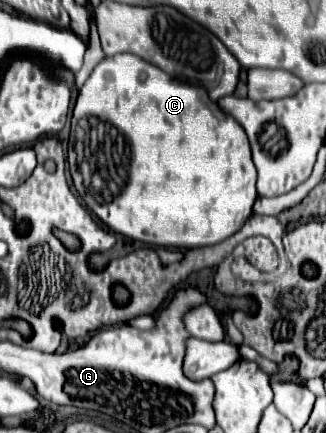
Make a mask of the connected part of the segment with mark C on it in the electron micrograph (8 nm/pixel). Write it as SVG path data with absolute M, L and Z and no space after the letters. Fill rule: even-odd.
M118 54L118 56L106 56L100 64L96 64L96 68L92 70L90 78L84 82L84 86L80 88L78 92L78 100L76 100L76 106L74 106L74 116L71 118L71 131L69 138L69 145L67 150L67 162L69 170L72 176L73 186L77 193L82 197L82 200L86 202L86 206L114 232L130 238L130 240L140 240L140 242L146 242L146 244L152 244L152 246L166 246L166 248L196 248L196 246L212 246L212 244L170 244L170 242L224 242L226 238L230 238L236 230L238 230L238 224L244 224L250 216L252 216L252 206L254 206L254 200L256 200L256 168L252 164L252 154L250 154L250 144L248 144L248 136L244 132L244 128L226 112L220 110L220 106L216 102L212 102L206 94L206 90L198 84L188 84L188 82L178 82L174 80L172 76L168 76L164 70L158 70L158 66L134 56L134 54ZM90 116L96 116L104 122L112 122L120 134L125 138L125 142L132 148L132 156L130 156L130 162L127 167L128 182L124 186L124 190L118 194L118 198L114 198L112 202L106 202L104 204L98 204L94 202L92 196L86 194L86 188L83 184L83 177L77 171L77 154L74 149L74 143L76 142L76 126L79 123L80 118L90 118Z

